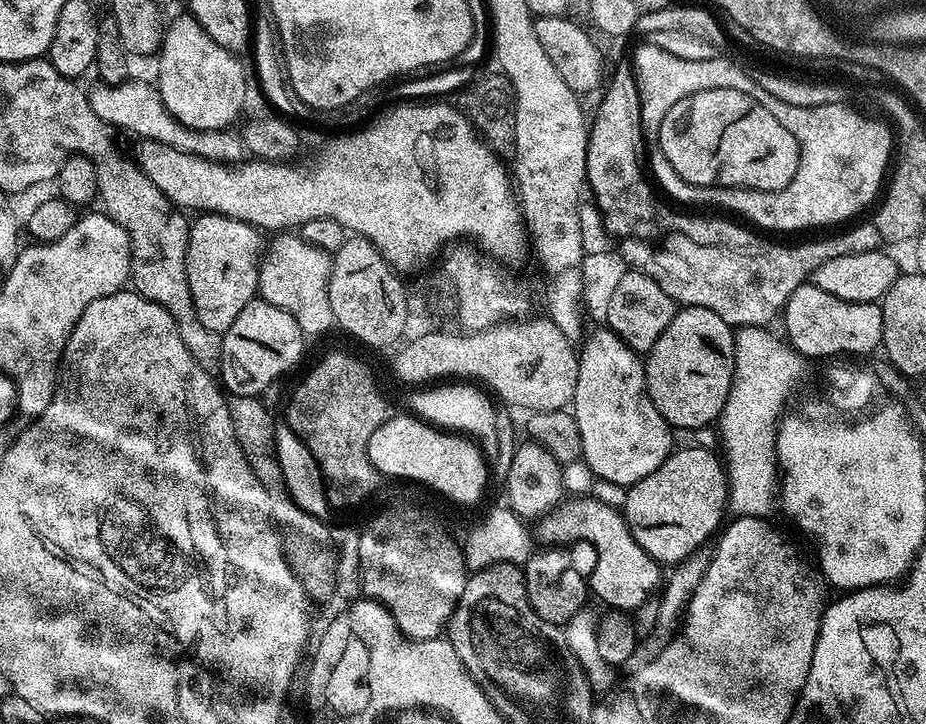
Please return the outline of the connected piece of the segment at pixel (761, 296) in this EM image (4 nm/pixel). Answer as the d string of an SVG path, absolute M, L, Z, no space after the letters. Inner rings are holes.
M874 222L860 224L841 236L829 240L808 240L805 244L780 242L776 252L760 252L760 256L740 256L740 252L727 250L716 252L717 246L697 247L694 241L680 232L673 232L659 242L641 242L625 239L622 255L635 271L645 272L677 305L714 310L718 318L739 327L767 325L767 320L777 319L784 303L798 290L800 284L811 277L822 262L838 258L842 254L866 254L875 252L882 241Z

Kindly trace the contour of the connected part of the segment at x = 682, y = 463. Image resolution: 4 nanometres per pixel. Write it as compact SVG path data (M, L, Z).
M677 447L654 474L646 474L627 489L622 507L624 521L638 546L658 565L675 566L685 560L701 544L711 541L725 523L728 480L725 465L715 454L708 448Z

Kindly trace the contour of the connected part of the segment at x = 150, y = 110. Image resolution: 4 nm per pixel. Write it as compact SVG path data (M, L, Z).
M125 78L119 84L107 84L105 82L97 83L96 89L88 92L88 100L92 104L94 114L98 114L98 118L102 118L107 124L112 125L113 129L120 130L125 128L128 132L140 136L141 141L153 140L159 144L169 144L171 148L177 148L183 152L193 152L196 156L202 156L207 160L222 160L225 162L239 162L245 159L246 145L239 135L236 136L232 130L221 130L219 132L198 132L195 128L187 128L182 122L178 122L176 117L170 114L170 110L166 110L166 106L162 102L160 93L155 83L147 84L144 80L132 80L133 78Z

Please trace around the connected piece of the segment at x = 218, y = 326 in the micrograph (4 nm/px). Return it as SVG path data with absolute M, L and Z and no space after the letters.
M200 214L195 219L188 229L186 278L190 282L190 294L194 298L194 310L198 310L198 322L202 322L206 330L223 334L230 326L234 326L234 318L238 318L238 314L246 310L248 303L257 299L260 280L258 253L262 248L262 240L260 244L259 233L251 224L229 216Z

